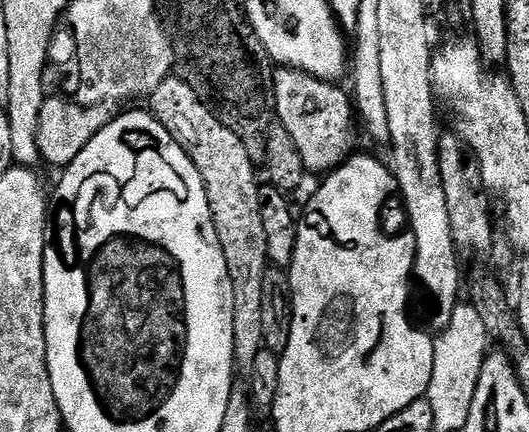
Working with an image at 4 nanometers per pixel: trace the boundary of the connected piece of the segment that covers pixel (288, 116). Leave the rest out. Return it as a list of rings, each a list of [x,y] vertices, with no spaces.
[[[286,67],[280,68],[278,72],[274,74],[275,78],[275,111],[277,114],[278,124],[283,125],[286,131],[289,131],[289,135],[293,137],[293,142],[297,145],[297,151],[300,152],[301,159],[304,160],[304,167],[308,174],[319,173],[318,175],[326,174],[328,171],[338,169],[348,157],[352,156],[356,152],[355,149],[355,125],[357,129],[357,110],[353,104],[352,98],[343,89],[338,89],[338,84],[330,81],[322,81],[319,77],[314,77],[308,73],[302,73],[299,69],[289,69]]]

